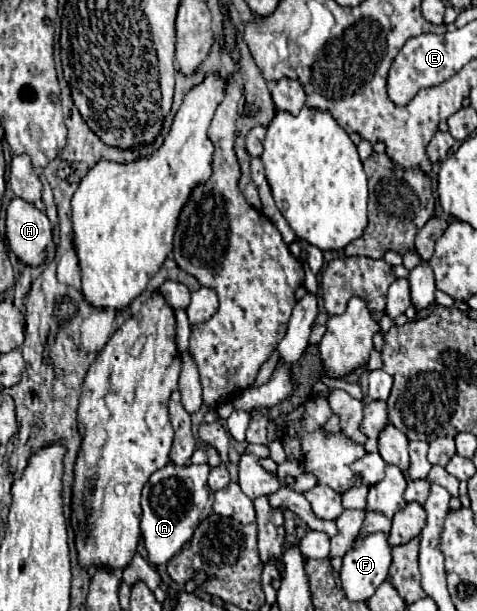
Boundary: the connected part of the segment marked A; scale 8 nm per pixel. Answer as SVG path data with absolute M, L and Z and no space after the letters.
M169 463L161 471L153 473L149 483L143 487L141 533L151 563L155 565L167 563L193 537L199 523L211 515L213 491L209 491L207 485L209 471L211 471L209 465L177 467Z

